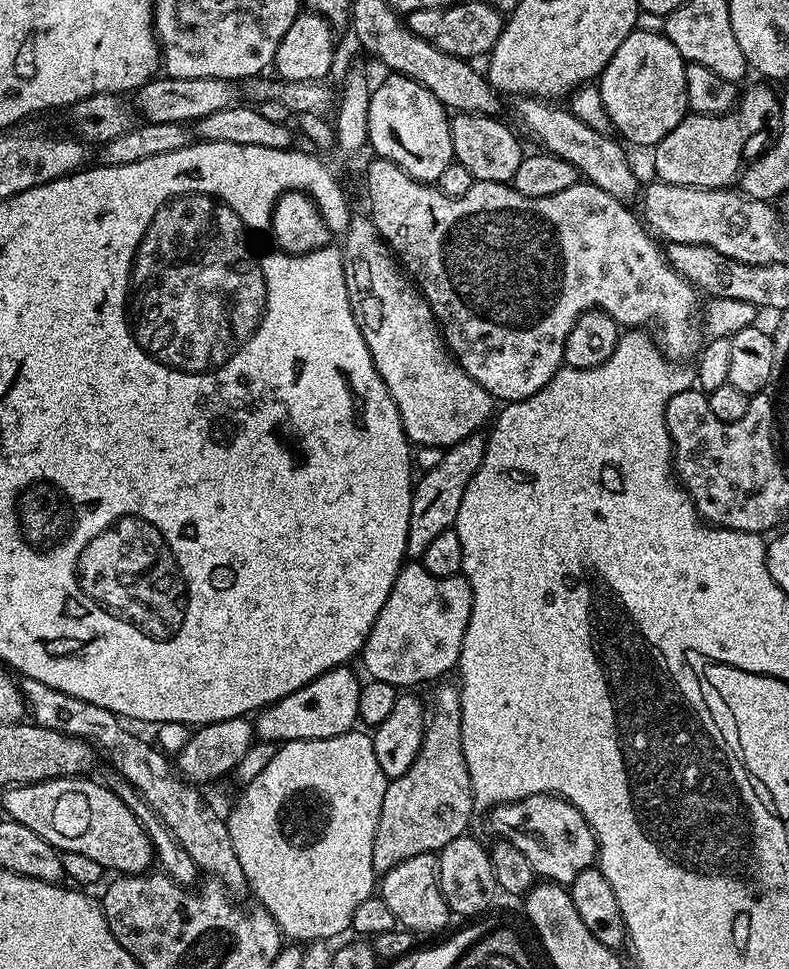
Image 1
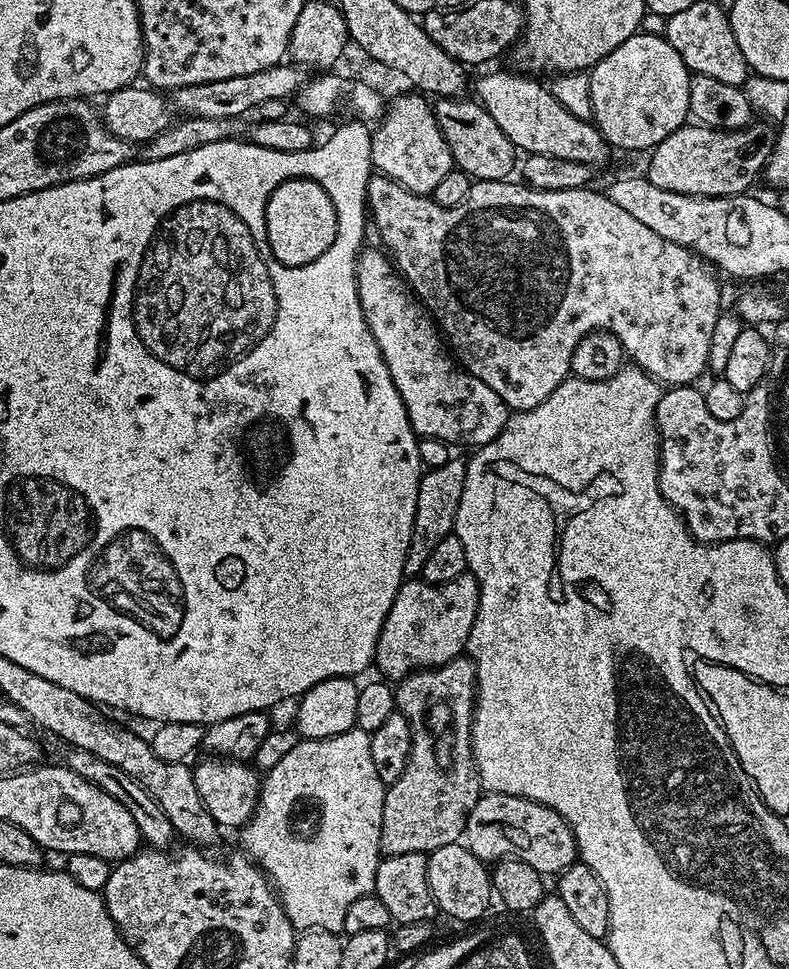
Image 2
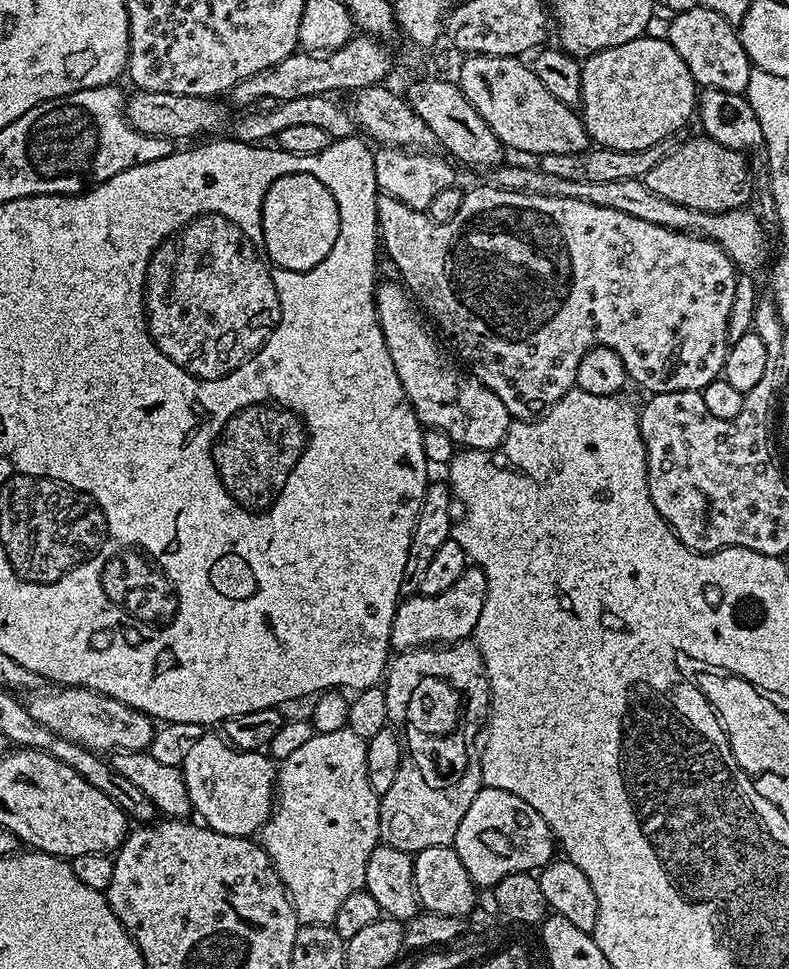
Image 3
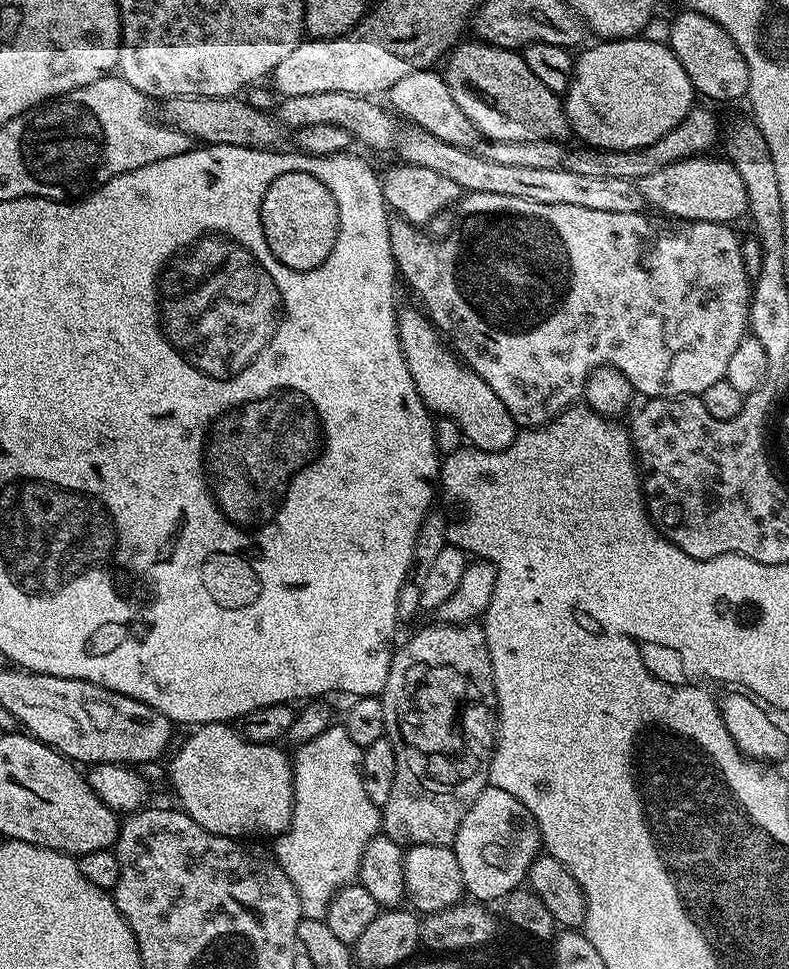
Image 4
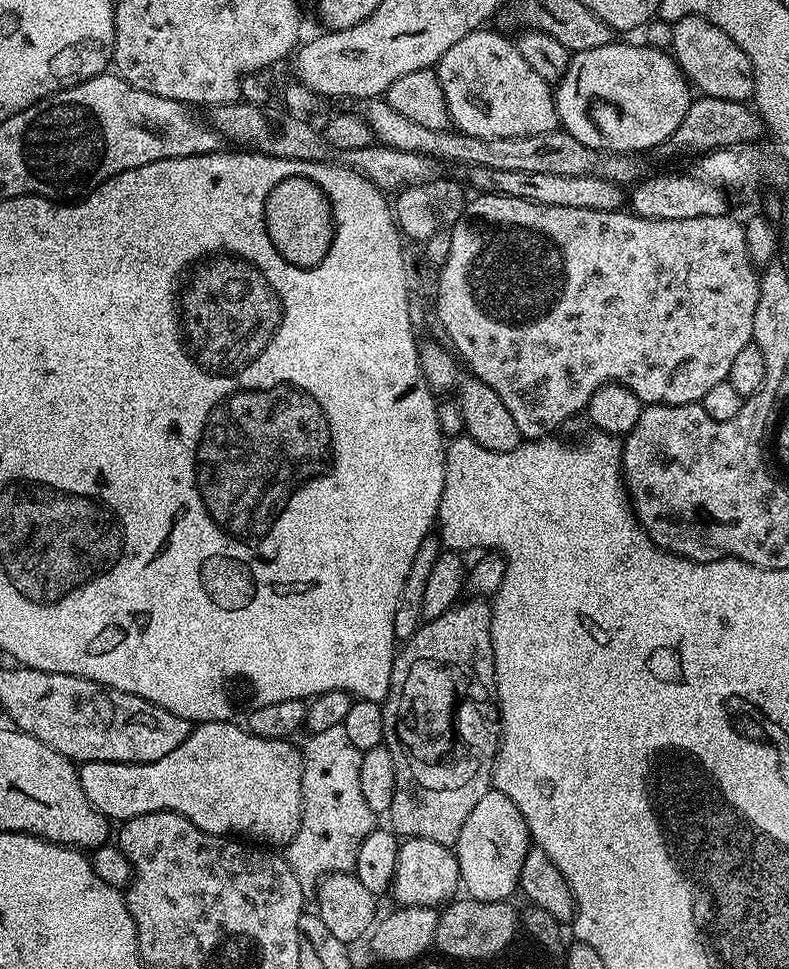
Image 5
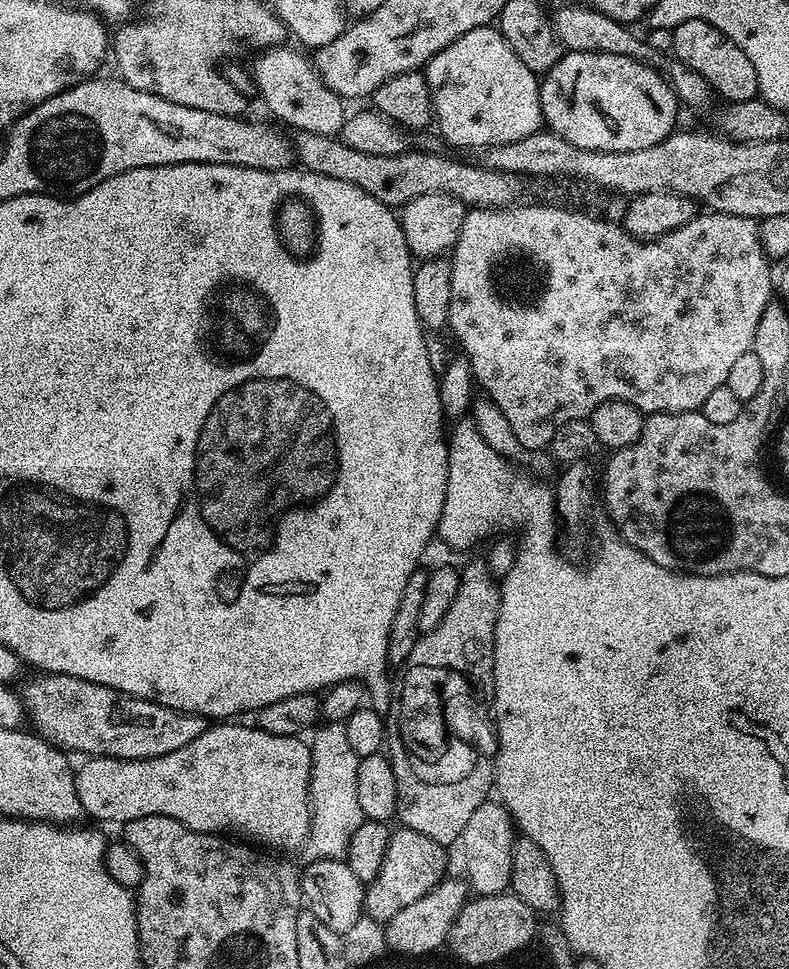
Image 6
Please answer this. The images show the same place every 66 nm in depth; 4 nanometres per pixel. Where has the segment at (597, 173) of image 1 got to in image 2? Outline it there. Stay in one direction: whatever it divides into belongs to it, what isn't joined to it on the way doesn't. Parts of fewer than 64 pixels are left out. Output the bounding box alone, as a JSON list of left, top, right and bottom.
[474,72,610,166]

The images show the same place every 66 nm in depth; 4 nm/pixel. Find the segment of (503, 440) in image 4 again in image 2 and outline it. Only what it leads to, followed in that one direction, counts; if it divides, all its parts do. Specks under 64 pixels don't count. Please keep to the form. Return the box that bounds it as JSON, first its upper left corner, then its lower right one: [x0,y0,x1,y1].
[356,247,510,446]

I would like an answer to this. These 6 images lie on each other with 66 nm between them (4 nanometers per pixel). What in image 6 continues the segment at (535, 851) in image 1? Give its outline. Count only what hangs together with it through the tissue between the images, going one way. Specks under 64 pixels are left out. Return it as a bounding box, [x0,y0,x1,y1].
[462,798,516,896]

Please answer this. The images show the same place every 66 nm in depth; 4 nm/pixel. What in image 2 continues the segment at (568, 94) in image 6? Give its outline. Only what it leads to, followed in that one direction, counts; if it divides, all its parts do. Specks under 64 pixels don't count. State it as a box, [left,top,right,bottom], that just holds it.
[590,34,691,150]

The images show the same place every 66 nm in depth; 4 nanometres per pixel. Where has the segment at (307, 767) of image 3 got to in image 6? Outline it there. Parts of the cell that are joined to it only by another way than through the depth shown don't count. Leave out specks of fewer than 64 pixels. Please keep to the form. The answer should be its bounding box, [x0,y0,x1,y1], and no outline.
[302,723,365,861]

